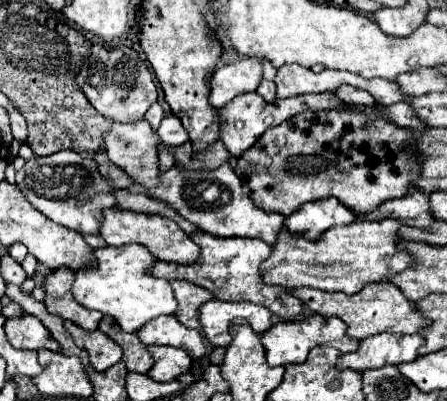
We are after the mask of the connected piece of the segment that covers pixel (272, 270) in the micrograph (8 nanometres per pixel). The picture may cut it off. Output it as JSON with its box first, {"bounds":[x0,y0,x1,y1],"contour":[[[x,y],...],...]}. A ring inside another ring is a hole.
{"bounds":[261,219,413,293],"contour":[[[395,219],[383,221],[355,221],[343,227],[331,227],[317,241],[309,241],[303,235],[291,235],[287,229],[279,231],[279,239],[273,245],[271,257],[261,265],[263,281],[281,285],[285,289],[311,287],[319,291],[357,293],[371,283],[389,281],[391,277],[411,269],[413,257],[399,251],[399,229],[403,225]]]}

